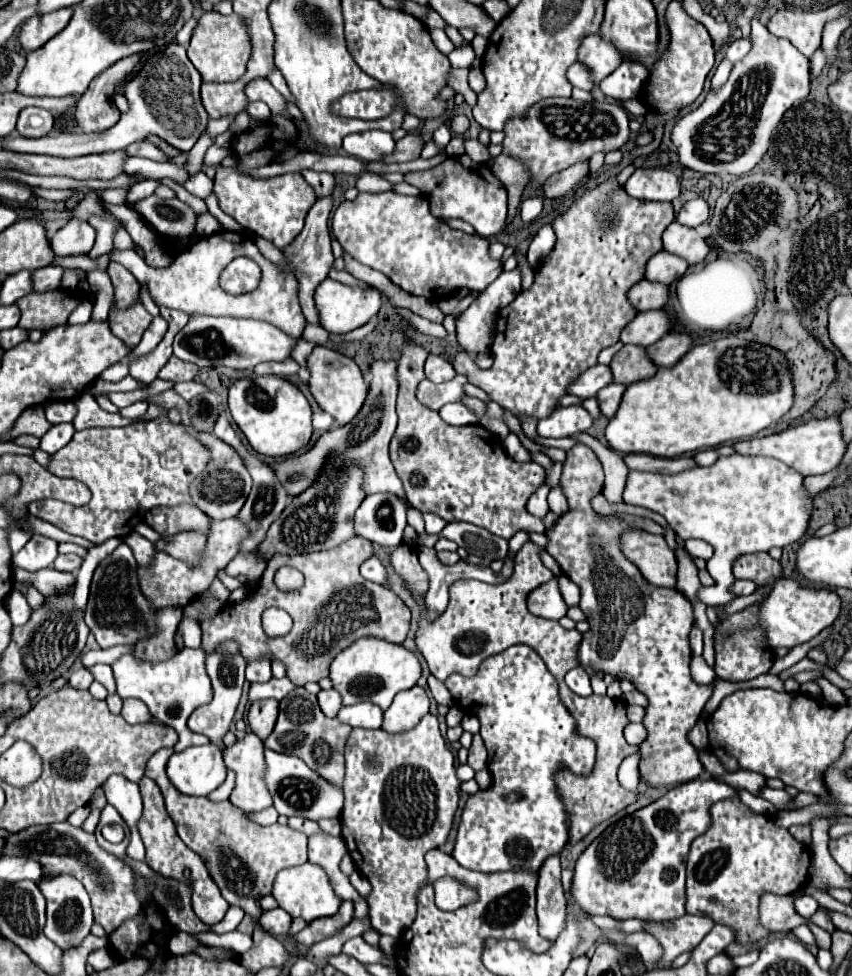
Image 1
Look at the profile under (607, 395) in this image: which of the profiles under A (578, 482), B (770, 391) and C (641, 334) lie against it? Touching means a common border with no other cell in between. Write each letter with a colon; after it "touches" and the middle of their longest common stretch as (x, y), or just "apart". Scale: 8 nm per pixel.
A: apart
B: touches (620, 403)
C: apart

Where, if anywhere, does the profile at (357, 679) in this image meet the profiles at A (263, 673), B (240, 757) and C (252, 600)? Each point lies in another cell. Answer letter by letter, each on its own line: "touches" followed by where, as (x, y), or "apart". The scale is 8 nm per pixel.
A: apart
B: apart
C: touches (357, 640)

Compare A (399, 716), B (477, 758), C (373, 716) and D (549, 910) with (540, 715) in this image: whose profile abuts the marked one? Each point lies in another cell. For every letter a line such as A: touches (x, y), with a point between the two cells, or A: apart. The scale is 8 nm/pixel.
A: apart
B: touches (485, 747)
C: apart
D: touches (550, 856)

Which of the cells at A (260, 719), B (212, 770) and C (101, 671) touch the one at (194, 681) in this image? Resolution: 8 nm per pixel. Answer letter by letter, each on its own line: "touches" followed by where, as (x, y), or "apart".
A: apart
B: touches (191, 746)
C: touches (112, 673)

